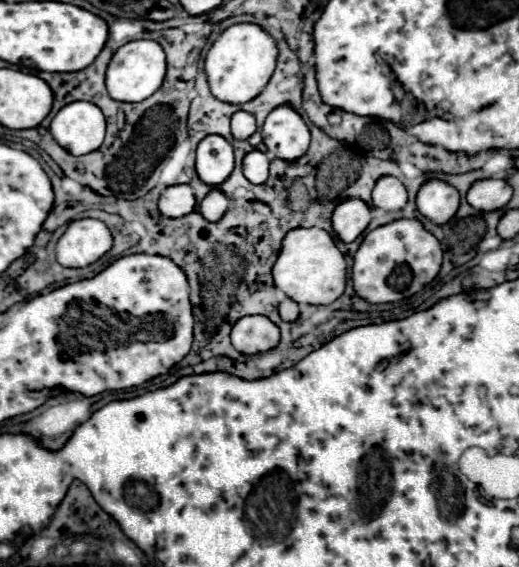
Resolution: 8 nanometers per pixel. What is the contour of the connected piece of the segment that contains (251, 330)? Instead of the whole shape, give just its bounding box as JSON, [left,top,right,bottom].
[232,316,280,354]

